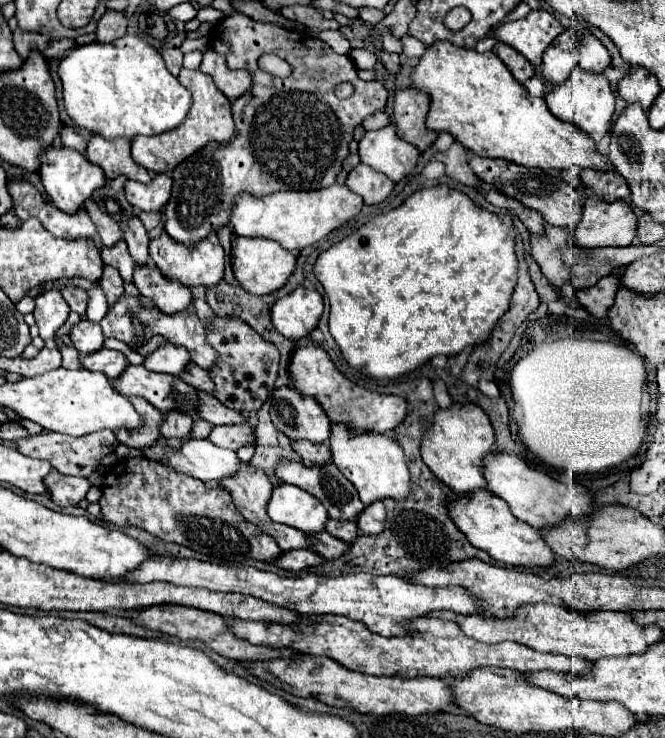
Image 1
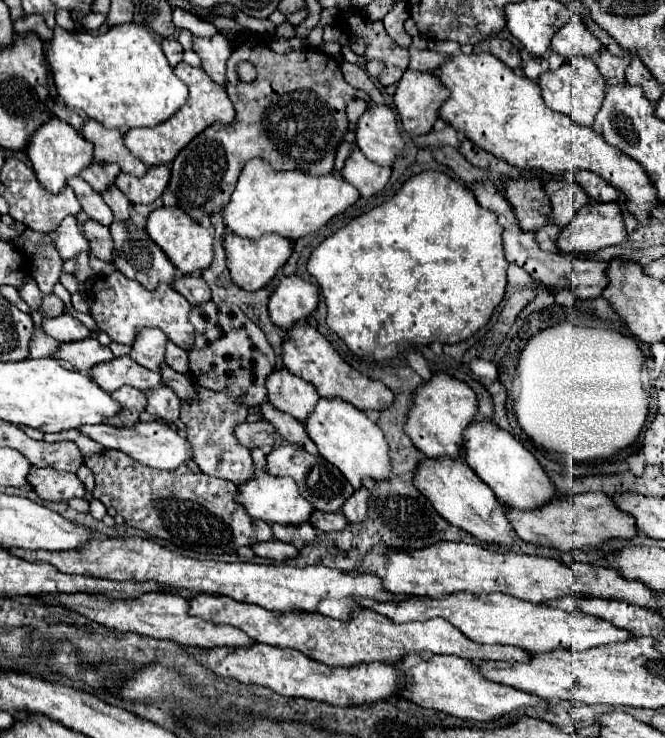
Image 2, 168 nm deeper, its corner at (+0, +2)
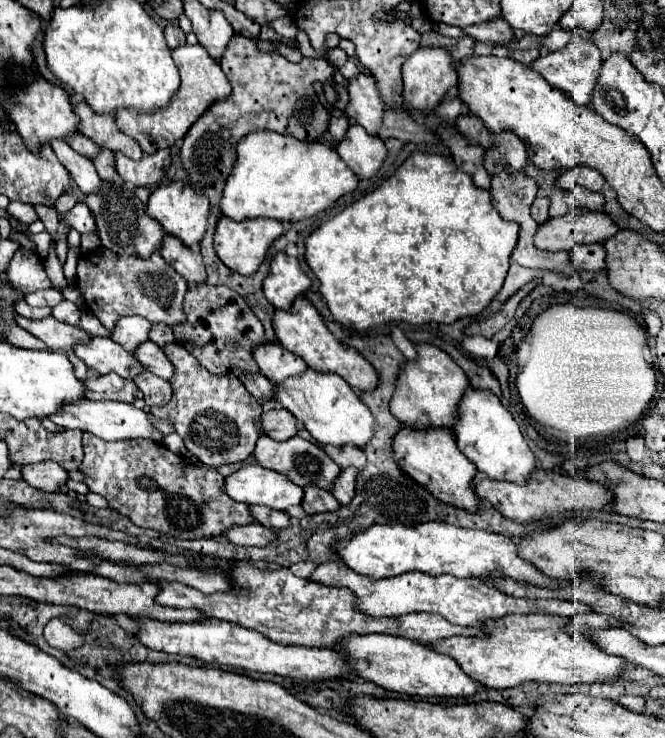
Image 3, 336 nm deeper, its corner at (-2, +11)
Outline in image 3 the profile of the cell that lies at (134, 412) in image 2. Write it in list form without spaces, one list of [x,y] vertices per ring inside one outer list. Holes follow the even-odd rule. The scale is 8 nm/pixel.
[[[105,374],[95,380],[87,378],[83,384],[85,384],[85,398],[89,400],[119,400],[131,404],[137,392],[133,380],[125,380],[115,374]]]

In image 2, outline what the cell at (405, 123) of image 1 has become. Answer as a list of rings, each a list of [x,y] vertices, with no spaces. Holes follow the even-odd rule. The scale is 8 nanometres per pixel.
[[[405,71],[393,95],[401,125],[409,135],[425,135],[437,121],[437,111],[449,91],[431,73]]]

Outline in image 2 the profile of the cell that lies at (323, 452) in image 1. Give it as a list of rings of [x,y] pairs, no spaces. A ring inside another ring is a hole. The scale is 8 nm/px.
[[[269,403],[261,405],[261,413],[263,413],[265,419],[277,429],[277,433],[279,433],[285,441],[295,443],[295,445],[301,445],[301,447],[309,441],[309,435],[307,435],[307,431],[305,431],[305,427],[303,427],[299,421],[293,421],[293,417],[289,417],[289,415],[277,411],[277,409],[273,409],[273,405],[269,405]]]

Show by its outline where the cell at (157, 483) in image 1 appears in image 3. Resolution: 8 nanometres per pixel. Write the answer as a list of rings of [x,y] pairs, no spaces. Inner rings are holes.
[[[83,432],[83,450],[85,458],[79,470],[85,474],[83,482],[87,488],[101,494],[111,510],[117,510],[141,528],[195,540],[223,534],[235,524],[253,522],[247,504],[235,502],[223,492],[223,476],[215,468],[187,464],[187,460],[175,456],[163,444],[149,440],[107,442]]]

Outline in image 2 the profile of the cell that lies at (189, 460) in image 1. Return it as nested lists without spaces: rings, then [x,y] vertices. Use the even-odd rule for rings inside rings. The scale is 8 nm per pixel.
[[[159,421],[153,423],[137,423],[133,429],[113,429],[105,423],[101,425],[83,425],[79,427],[79,431],[83,431],[85,435],[89,435],[93,441],[109,447],[109,449],[117,449],[127,453],[129,457],[133,457],[135,461],[153,467],[153,469],[163,469],[163,471],[173,471],[181,465],[185,465],[187,461],[193,459],[193,447],[191,443],[181,437],[177,431],[173,431],[169,425],[161,425]]]

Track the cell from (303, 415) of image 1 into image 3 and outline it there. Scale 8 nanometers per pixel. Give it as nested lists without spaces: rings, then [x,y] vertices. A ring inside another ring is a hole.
[[[265,342],[257,348],[253,348],[253,358],[255,358],[261,374],[265,374],[275,384],[281,382],[283,378],[295,376],[295,374],[303,372],[303,368],[307,368],[307,364],[299,356],[293,356],[281,344],[271,344],[271,342]]]

